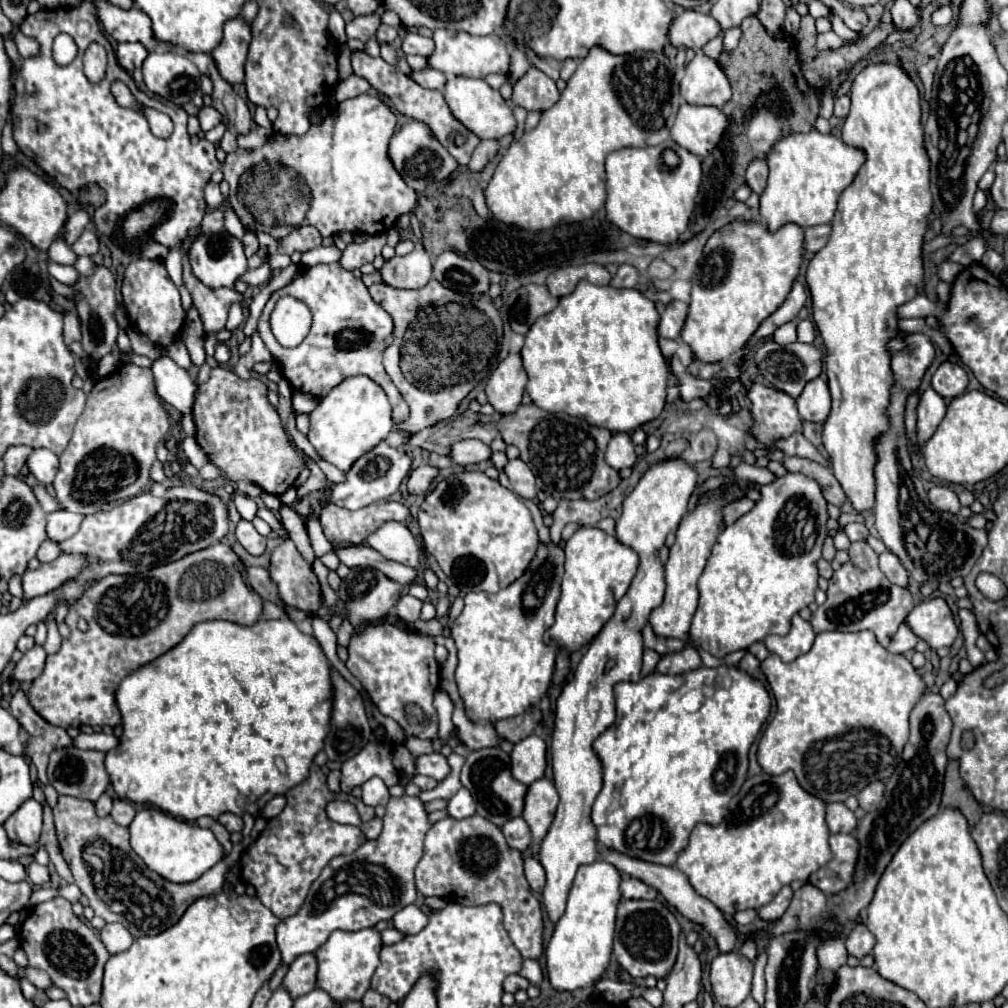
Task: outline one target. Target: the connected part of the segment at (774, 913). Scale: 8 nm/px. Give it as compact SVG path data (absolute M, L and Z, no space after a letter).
M784 886L784 888L774 896L772 902L768 902L766 906L762 906L762 908L758 910L758 916L760 916L762 920L768 920L768 922L778 920L778 918L786 912L786 908L788 908L788 904L790 904L790 898L792 898L792 888L790 888L790 886Z

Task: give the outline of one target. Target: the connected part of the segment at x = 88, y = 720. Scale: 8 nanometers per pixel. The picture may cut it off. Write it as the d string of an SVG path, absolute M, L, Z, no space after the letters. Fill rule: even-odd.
M218 542L218 544L212 544L212 546L204 548L204 550L200 550L200 552L188 554L188 556L184 556L184 558L178 560L178 562L170 562L170 564L166 564L166 566L158 566L158 568L154 568L154 570L148 570L146 574L106 576L106 578L102 578L102 582L96 582L90 590L86 590L86 594L84 594L74 606L70 606L68 618L66 618L66 624L70 626L70 638L62 642L62 648L60 648L56 654L52 654L52 656L46 658L46 668L44 668L42 676L36 678L36 680L32 682L30 692L28 692L28 698L30 698L32 708L34 708L42 718L46 718L50 724L60 726L60 728L70 728L70 726L72 726L72 728L80 728L82 724L88 724L88 726L112 726L112 728L114 728L114 726L122 724L122 716L120 716L120 710L118 710L118 704L116 704L116 686L118 686L120 680L124 680L128 674L132 674L132 672L138 670L140 666L146 666L146 664L150 664L152 660L156 660L158 656L162 656L162 654L166 654L168 650L172 650L176 644L180 644L180 642L184 640L184 636L186 636L186 634L192 630L192 626L198 624L198 622L204 622L204 620L222 620L222 618L224 618L224 620L230 620L230 622L236 622L236 624L250 626L250 624L254 624L254 622L260 618L260 614L262 614L262 598L246 584L246 580L244 580L244 570L246 570L246 566L244 566L242 560L234 554L234 550L232 550L228 544ZM78 618L86 618L86 622L90 624L90 630L88 630L88 632L80 632L80 630L76 628Z

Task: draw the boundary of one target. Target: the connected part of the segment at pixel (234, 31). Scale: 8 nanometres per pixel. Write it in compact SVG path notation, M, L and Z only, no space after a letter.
M234 18L234 20L226 22L224 38L212 50L220 76L226 82L230 82L232 86L240 84L244 80L244 62L246 62L246 52L248 52L250 40L252 40L250 26L242 18Z

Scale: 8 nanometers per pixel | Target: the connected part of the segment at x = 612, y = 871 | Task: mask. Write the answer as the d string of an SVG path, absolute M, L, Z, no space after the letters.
M596 860L578 868L576 880L568 894L568 906L556 922L556 930L546 948L546 966L550 984L556 990L578 990L592 986L608 968L612 958L612 936L616 906L620 902L620 872L616 866Z

